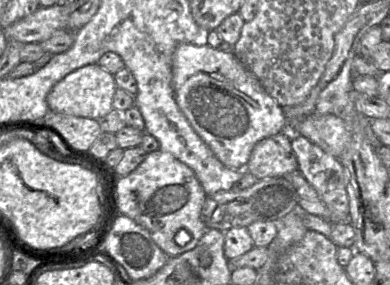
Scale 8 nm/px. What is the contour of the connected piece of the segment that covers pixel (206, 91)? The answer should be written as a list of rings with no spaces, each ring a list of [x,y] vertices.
[[[179,44],[173,54],[172,87],[176,103],[192,128],[228,168],[246,172],[246,164],[254,146],[266,137],[287,131],[283,108],[265,91],[257,77],[232,50],[220,51],[208,44]]]

